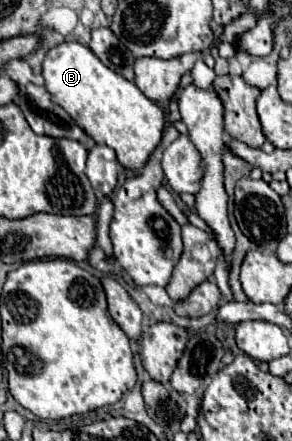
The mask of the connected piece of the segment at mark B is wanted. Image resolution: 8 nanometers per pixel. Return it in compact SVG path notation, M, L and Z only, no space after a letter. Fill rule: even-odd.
M62 42L46 52L42 62L44 86L54 104L60 104L74 122L98 144L110 146L124 168L140 170L162 140L164 114L140 88L104 66L94 52L78 42Z

